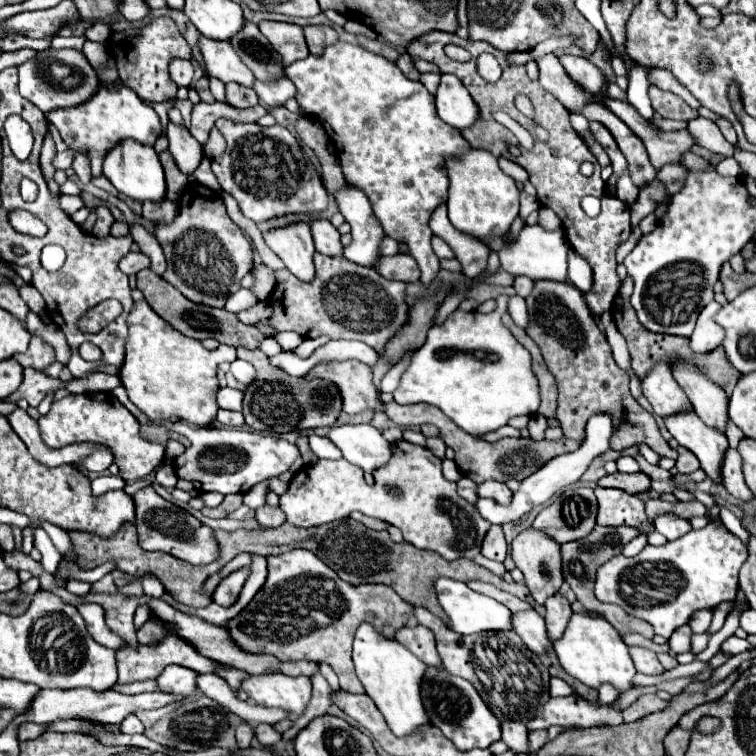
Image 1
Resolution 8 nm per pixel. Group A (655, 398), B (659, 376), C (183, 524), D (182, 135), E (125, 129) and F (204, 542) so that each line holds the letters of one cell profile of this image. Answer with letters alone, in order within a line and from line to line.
A B
C F
D
E

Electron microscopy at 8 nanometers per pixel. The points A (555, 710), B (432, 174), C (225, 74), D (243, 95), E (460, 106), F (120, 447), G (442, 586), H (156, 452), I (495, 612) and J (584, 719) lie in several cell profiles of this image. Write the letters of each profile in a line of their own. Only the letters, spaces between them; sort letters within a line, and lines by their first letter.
A J
B
C
D
E
F H
G I

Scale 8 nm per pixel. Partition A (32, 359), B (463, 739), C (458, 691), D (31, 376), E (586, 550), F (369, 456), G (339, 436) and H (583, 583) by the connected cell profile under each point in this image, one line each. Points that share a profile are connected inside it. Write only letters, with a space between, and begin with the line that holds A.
A
B C
D
E H
F G

